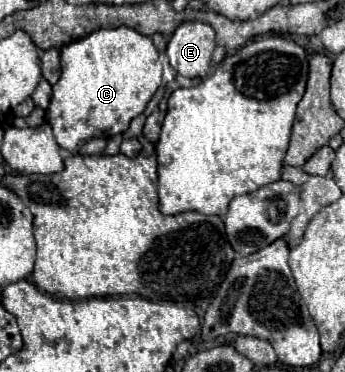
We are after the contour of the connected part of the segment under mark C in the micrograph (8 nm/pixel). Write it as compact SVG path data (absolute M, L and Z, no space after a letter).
M129 27L99 29L81 41L69 43L61 51L61 69L63 69L61 79L53 85L53 97L47 109L47 117L59 147L63 147L69 153L77 153L89 139L99 137L109 139L113 135L125 133L131 119L135 119L145 111L149 99L161 87L161 75L163 75L163 67L159 63L159 51L153 45L153 41L145 35L135 33Z

